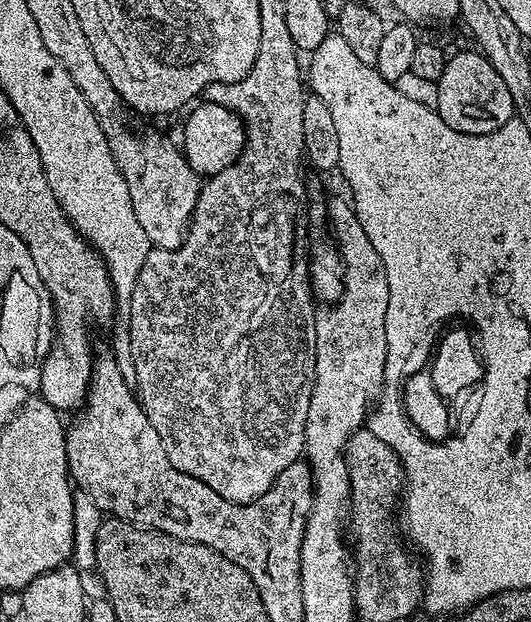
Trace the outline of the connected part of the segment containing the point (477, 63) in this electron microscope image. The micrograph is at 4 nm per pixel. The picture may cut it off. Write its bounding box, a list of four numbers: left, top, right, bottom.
[437,49,515,135]

